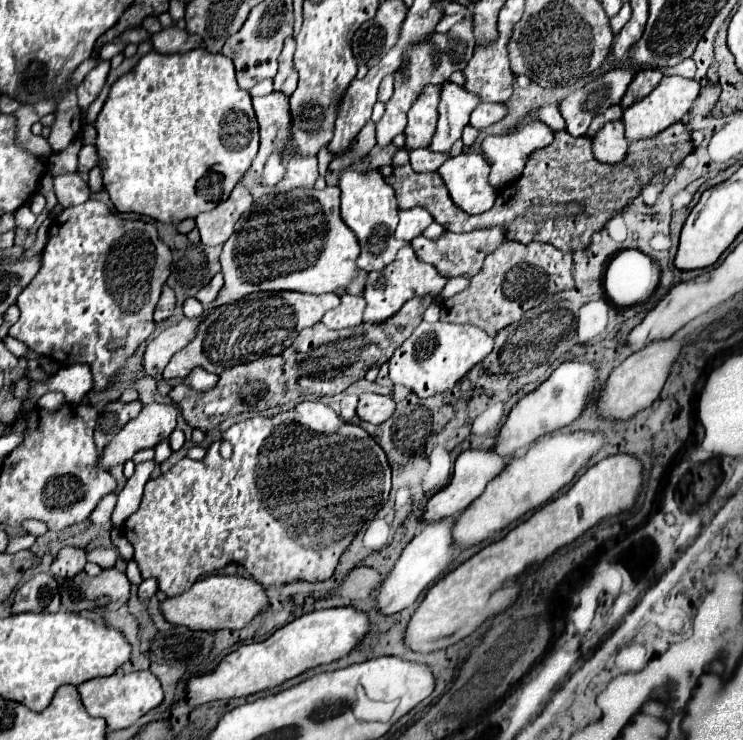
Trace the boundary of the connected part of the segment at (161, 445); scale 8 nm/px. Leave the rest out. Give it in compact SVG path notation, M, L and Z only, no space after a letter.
M164 438L162 442L158 442L158 444L156 444L156 448L154 448L154 450L156 450L156 456L154 456L154 460L156 460L158 464L162 464L162 462L164 462L164 460L166 460L166 458L172 454L170 440L168 440L168 438Z

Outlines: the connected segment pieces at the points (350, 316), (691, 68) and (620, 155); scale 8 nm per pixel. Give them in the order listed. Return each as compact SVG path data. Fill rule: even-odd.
M342 294L340 296L340 306L326 312L322 322L330 330L342 330L350 326L358 326L362 322L362 312L366 308L366 300L362 296L352 296L352 294Z
M684 60L680 66L674 66L674 68L666 70L666 74L680 74L684 78L694 78L696 64L694 64L694 60Z
M608 122L604 128L600 128L598 134L592 136L592 142L594 142L594 156L604 164L622 162L630 146L622 122Z

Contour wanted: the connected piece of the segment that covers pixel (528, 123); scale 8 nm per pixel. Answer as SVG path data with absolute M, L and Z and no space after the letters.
M530 114L524 116L524 122L516 124L514 128L510 128L510 130L504 132L504 134L486 136L484 142L480 144L480 152L482 152L484 158L490 162L488 182L490 182L494 188L500 188L500 186L506 186L506 184L514 182L514 180L522 174L522 168L524 168L526 158L530 156L530 152L534 152L534 148L544 148L544 146L548 146L552 140L554 140L554 130L552 130L546 122L542 122L540 118L530 116Z

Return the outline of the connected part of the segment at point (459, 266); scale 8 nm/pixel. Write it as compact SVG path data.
M488 228L488 230L478 230L478 232L468 232L468 234L454 234L454 232L444 232L438 240L428 240L424 236L418 236L412 240L412 248L416 256L428 264L432 264L436 270L440 270L442 276L454 278L458 274L468 274L474 276L480 272L484 258L494 252L506 238L502 236L500 228Z

